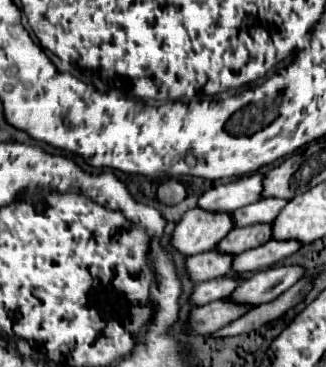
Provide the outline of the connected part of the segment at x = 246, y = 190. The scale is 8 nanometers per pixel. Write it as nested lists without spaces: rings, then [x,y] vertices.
[[[255,172],[255,174],[247,174],[247,176],[239,178],[239,180],[219,184],[219,186],[207,190],[199,198],[199,208],[235,212],[237,208],[253,204],[253,202],[257,202],[261,198],[263,180],[265,180],[265,174]]]

